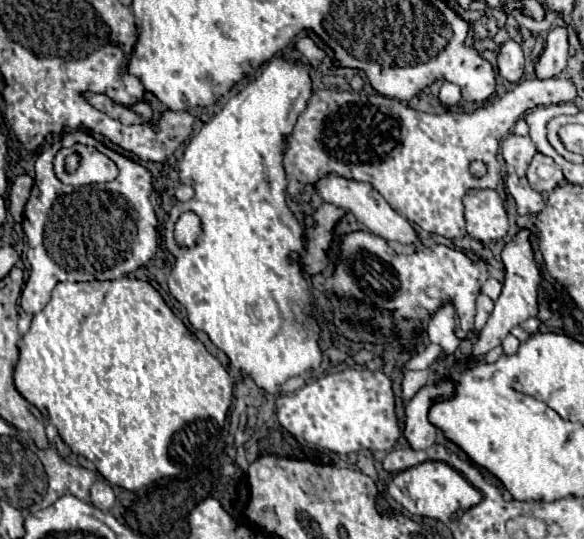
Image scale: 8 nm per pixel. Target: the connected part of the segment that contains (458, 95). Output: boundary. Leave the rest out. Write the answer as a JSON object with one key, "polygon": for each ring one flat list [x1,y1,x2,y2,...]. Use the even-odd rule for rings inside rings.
{"polygon":[[444,82,444,86,440,88,438,98,440,98,440,102,442,102,444,106,456,106,456,104,462,100,462,92,460,92,460,88,458,88,456,84]]}

